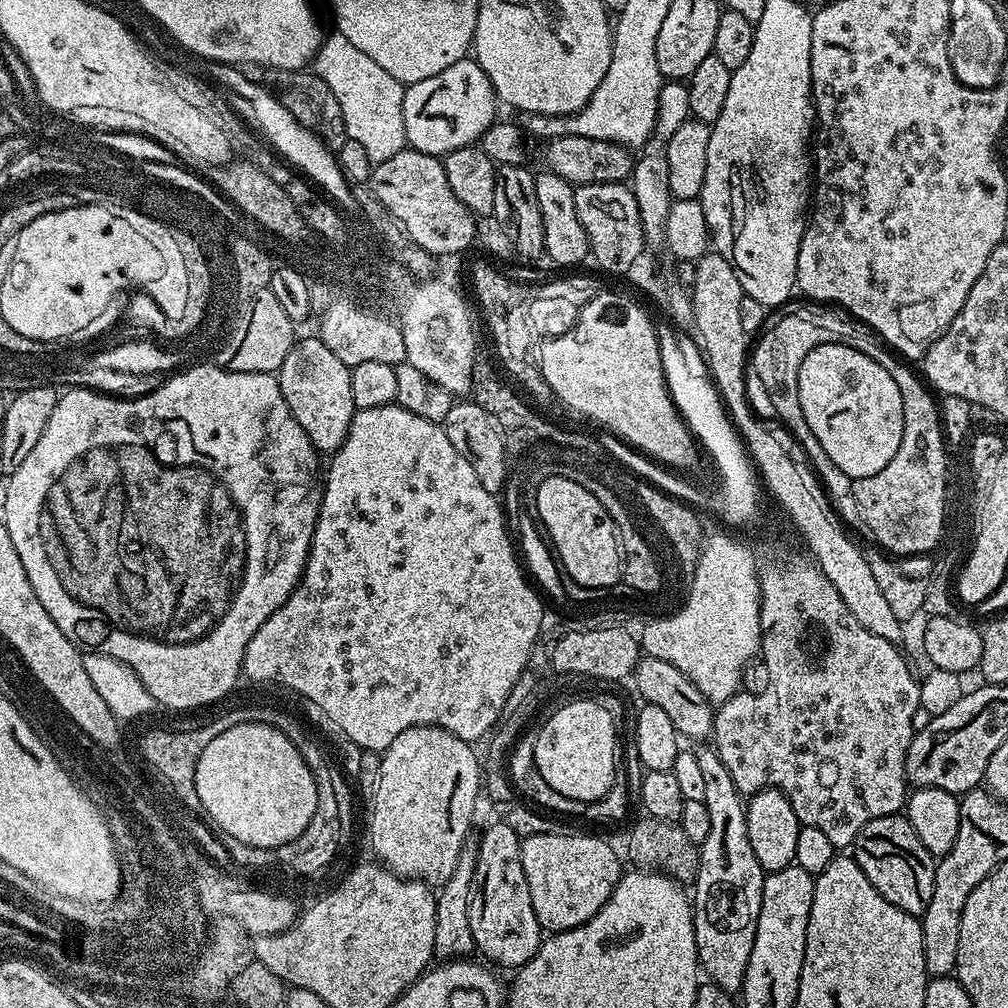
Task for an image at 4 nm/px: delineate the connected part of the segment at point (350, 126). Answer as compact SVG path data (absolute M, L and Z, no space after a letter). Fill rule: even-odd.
M332 30L320 43L310 68L322 82L326 82L326 86L330 86L334 98L338 98L347 139L358 142L369 161L380 163L407 147L405 120L402 118L405 85L382 69L378 62L362 53L358 46L353 46L343 34Z

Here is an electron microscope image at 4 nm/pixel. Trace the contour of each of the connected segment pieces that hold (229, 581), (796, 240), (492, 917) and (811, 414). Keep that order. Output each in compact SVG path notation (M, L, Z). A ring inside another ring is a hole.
M202 363L185 367L165 380L168 381L164 385L161 383L144 395L131 398L117 398L85 386L69 387L57 399L54 414L62 412L64 404L74 406L70 424L66 424L66 428L54 428L54 436L38 438L22 466L7 477L2 522L10 534L10 542L14 542L14 550L18 550L18 558L22 558L22 566L26 566L26 578L30 578L30 586L34 586L38 602L46 606L46 614L54 618L66 638L89 653L109 656L130 666L142 686L150 690L157 705L200 710L205 705L223 701L236 679L241 679L250 638L254 638L258 626L290 598L304 574L314 526L320 516L322 460L310 438L306 438L306 430L302 430L294 414L290 414L290 406L286 406L286 398L282 398L280 381L273 373L227 372L225 368Z
M769 2L766 10L762 10L762 18L755 21L754 46L750 46L750 55L742 66L732 69L730 90L726 94L726 106L722 106L722 114L710 127L710 146L706 149L706 178L702 182L702 190L698 197L702 210L706 214L710 244L719 252L738 274L738 282L742 282L745 296L754 298L764 304L765 309L772 310L784 304L797 291L796 271L798 270L798 250L804 237L806 227L805 212L810 204L810 193L814 188L814 125L816 123L816 105L812 102L812 67L810 66L810 38L812 37L813 13L807 12L800 4L776 4Z
M492 822L485 830L484 836L479 837L480 848L476 851L476 869L472 879L472 897L468 911L470 934L476 943L475 951L481 952L485 961L493 965L501 964L504 968L512 968L511 970L519 970L526 962L530 962L542 943L542 929L530 902L530 886L526 886L526 870L522 870L521 839L518 834L514 834L514 830L510 830L510 826L499 822Z
M820 345L802 362L802 370L798 370L798 402L802 406L802 414L806 414L806 423L814 430L814 438L822 442L822 450L830 454L834 466L842 470L854 482L862 478L878 474L898 454L898 446L902 446L902 394L898 391L898 382L874 362L865 352L859 352L848 345Z

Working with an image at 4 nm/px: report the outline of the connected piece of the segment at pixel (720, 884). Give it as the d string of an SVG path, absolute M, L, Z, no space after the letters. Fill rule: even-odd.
M697 747L695 754L704 775L704 805L710 814L710 834L706 842L698 846L700 869L694 881L696 893L693 891L690 896L694 909L692 921L696 935L696 958L703 975L705 972L711 983L726 993L736 994L743 989L750 950L754 950L754 934L762 906L766 873L750 847L750 834L746 834L746 800L740 795L738 786L734 786L730 770L722 766L722 758L715 747Z

